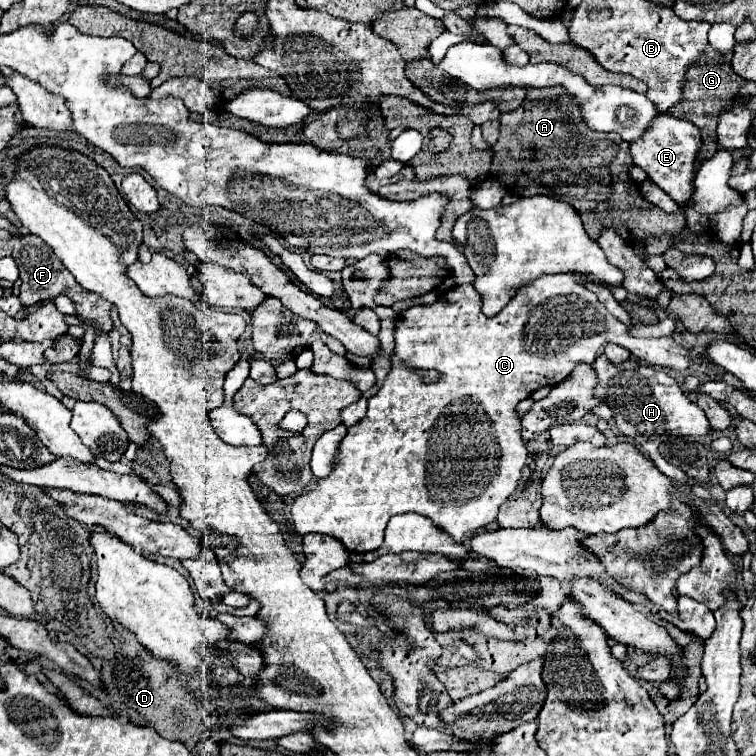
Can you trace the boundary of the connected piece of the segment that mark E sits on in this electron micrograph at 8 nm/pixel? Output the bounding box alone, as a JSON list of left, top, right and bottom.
[630,115,702,205]

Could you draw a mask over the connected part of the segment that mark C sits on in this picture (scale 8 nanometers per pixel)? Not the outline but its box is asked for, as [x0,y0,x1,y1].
[292,275,704,553]

